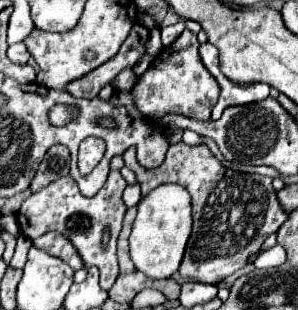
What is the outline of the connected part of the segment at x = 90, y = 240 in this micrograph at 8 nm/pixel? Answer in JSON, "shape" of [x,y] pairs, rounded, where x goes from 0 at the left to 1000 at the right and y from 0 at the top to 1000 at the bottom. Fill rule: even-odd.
{"shape":[[[399,548],[366,555],[352,600],[312,639],[285,639],[258,613],[258,594],[245,587],[238,568],[211,568],[211,574],[185,581],[178,594],[164,594],[158,606],[104,626],[70,658],[70,671],[57,684],[57,716],[70,729],[70,748],[104,774],[124,768],[124,761],[144,761],[151,748],[171,748],[171,742],[211,755],[258,800],[285,865],[326,858],[339,871],[339,897],[332,897],[339,929],[366,935],[399,890],[399,855],[386,806],[393,806],[393,771],[406,745],[413,690],[426,677],[426,665],[406,639],[413,613],[419,613],[419,581],[413,581]],[[352,729],[372,735],[372,774],[366,774],[359,800],[339,794],[339,748],[352,742]]]}

